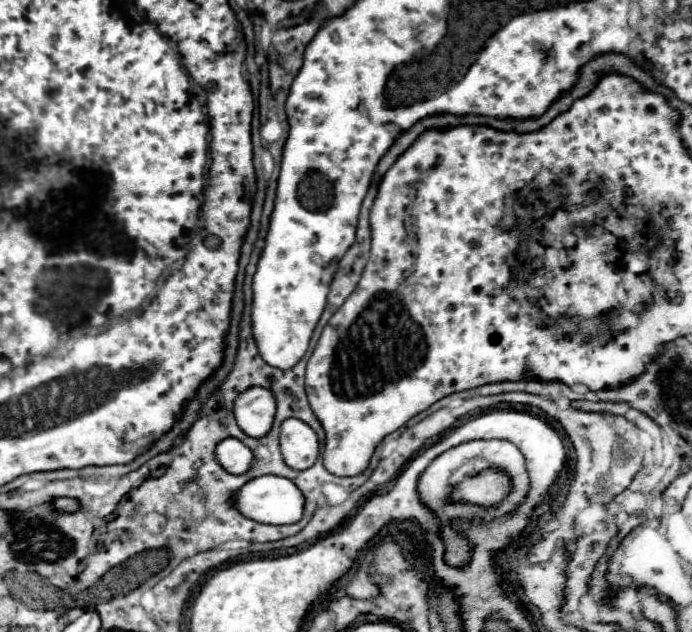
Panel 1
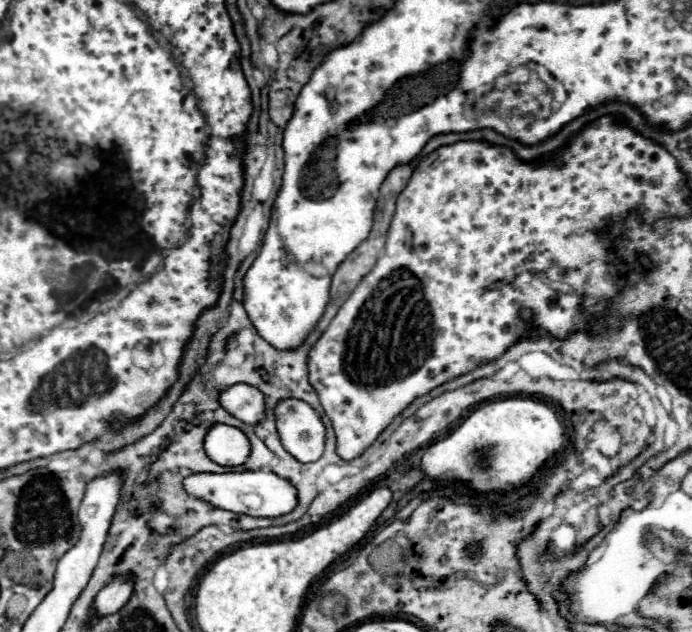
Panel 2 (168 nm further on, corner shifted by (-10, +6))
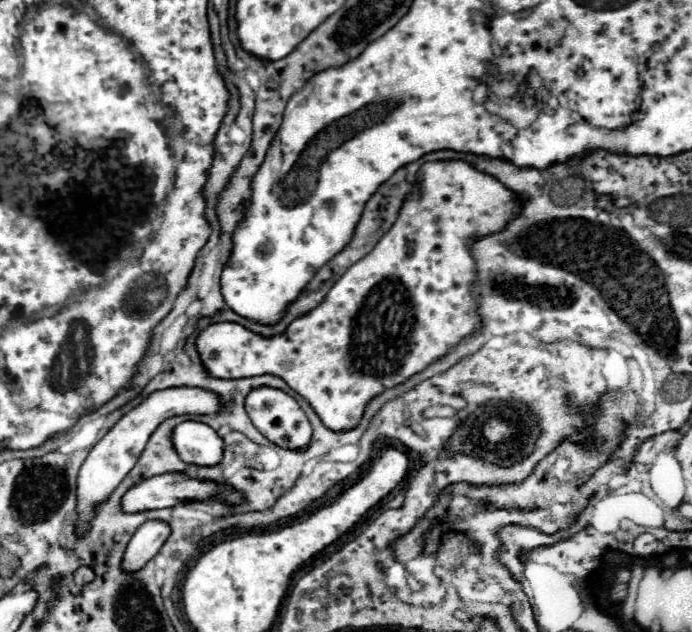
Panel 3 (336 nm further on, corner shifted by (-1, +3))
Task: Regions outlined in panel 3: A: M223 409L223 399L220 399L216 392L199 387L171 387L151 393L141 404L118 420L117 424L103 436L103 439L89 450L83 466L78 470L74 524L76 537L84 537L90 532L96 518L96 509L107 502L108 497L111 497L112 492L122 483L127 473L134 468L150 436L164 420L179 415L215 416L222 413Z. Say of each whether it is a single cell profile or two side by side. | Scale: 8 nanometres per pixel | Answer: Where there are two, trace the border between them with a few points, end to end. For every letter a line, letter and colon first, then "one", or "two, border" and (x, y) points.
A: one

